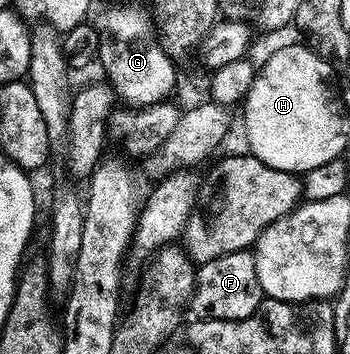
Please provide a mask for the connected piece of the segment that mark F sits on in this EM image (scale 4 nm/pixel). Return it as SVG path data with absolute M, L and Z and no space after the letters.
M244 251L241 253L230 253L221 255L217 259L209 259L209 263L198 266L195 270L195 290L191 296L189 313L192 318L200 321L209 319L221 319L222 321L240 321L256 316L260 312L265 298L261 279L257 277L257 263L255 262L254 252Z

